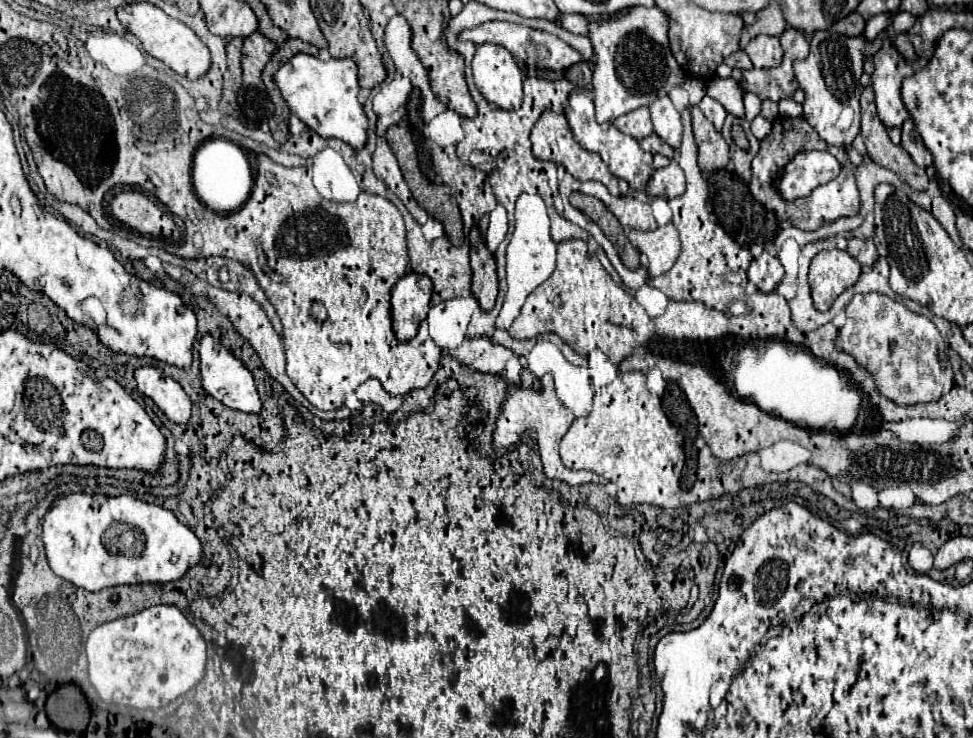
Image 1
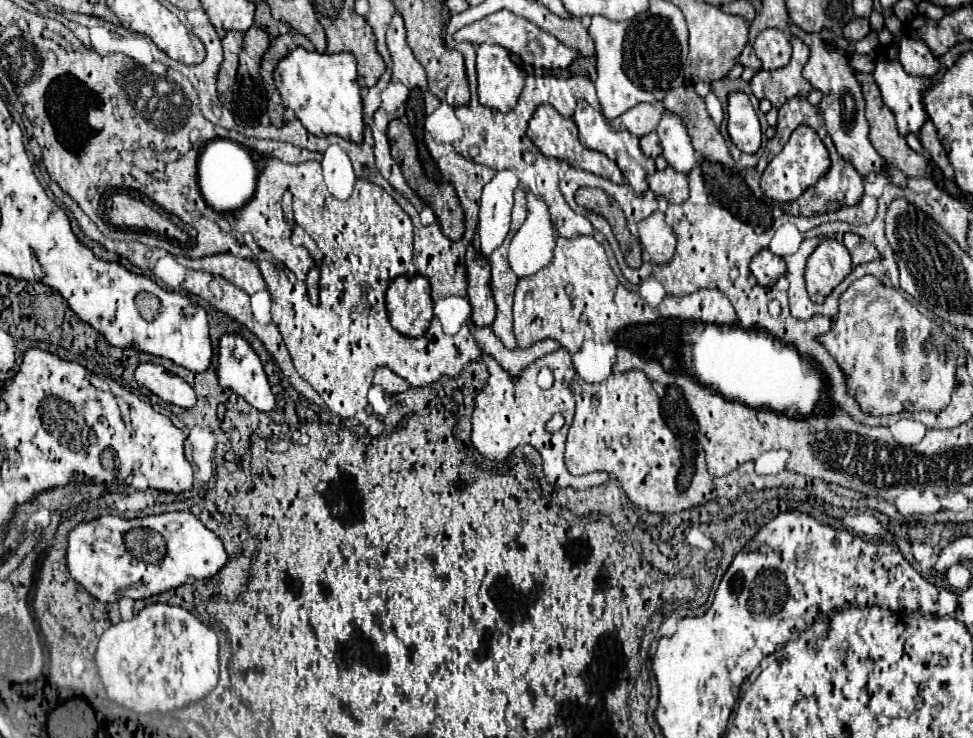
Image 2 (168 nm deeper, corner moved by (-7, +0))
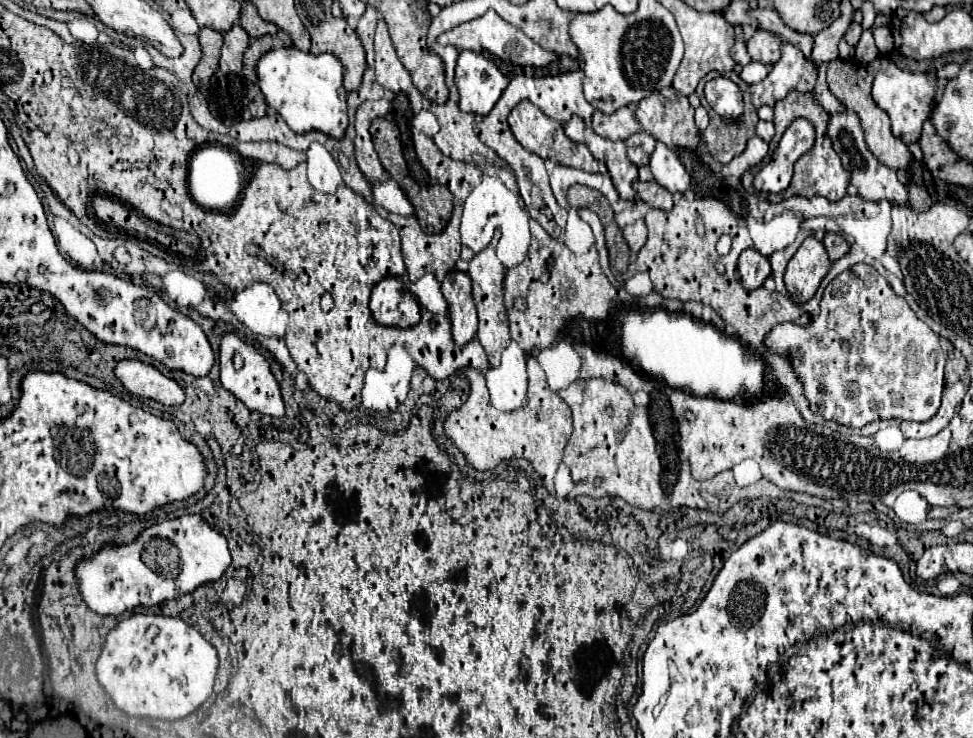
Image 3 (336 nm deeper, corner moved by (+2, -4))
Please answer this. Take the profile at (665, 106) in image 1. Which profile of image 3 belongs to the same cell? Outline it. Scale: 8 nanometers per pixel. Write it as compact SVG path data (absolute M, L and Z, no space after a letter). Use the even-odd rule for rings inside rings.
M657 143L655 151L651 155L649 167L651 167L653 179L671 193L677 193L677 191L683 193L691 185L691 177L687 175L685 167L681 165L677 153L669 151L669 147L663 143Z

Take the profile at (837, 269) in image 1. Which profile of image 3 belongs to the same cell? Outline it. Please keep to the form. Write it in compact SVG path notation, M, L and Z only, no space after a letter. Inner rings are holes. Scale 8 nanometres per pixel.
M807 237L785 269L785 287L795 303L807 303L827 275L831 261L821 241Z

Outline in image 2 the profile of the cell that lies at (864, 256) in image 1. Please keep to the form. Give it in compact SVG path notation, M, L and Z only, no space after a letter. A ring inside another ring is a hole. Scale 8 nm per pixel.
M854 233L844 235L844 245L848 247L854 265L862 265L862 263L870 263L870 261L878 259L876 247L872 243L868 243L866 239L854 235Z

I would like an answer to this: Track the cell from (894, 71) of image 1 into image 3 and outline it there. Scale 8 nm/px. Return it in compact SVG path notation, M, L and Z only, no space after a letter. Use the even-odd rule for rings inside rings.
M877 57L867 65L867 69L875 75L873 81L873 101L887 111L893 135L899 137L903 143L915 143L921 135L921 125L925 119L929 119L931 109L935 105L935 89L937 89L937 77L931 73L909 73L899 69L891 59Z

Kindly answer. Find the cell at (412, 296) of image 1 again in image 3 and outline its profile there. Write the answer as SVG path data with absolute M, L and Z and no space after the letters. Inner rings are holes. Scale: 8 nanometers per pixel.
M397 277L381 279L371 293L369 309L379 325L407 329L419 323L421 311L413 293Z

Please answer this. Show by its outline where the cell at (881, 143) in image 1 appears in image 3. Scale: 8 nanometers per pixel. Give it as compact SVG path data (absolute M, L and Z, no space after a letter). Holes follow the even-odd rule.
M841 57L829 61L829 69L827 69L827 83L831 93L849 109L853 111L859 119L861 119L861 127L865 131L865 141L869 145L869 151L887 167L891 169L905 169L911 161L911 153L907 149L907 145L897 139L891 133L891 121L889 115L875 105L873 97L871 97L871 85L873 85L873 75L857 61L845 61Z

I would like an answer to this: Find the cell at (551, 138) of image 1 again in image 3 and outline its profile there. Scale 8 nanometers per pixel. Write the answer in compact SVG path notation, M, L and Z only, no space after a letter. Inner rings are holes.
M521 101L519 105L513 107L513 111L509 113L507 117L509 121L509 127L515 135L515 139L531 153L537 153L539 157L543 159L551 159L553 163L559 163L559 165L567 165L567 167L577 167L577 169L583 169L583 171L589 171L589 173L597 173L599 171L599 161L591 155L591 151L587 149L587 145L583 143L573 143L567 135L563 125L551 117L547 117L541 109L537 109L531 101Z

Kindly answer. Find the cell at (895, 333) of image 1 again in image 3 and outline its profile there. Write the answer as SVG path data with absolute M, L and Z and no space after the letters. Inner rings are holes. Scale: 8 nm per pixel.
M857 263L839 273L823 291L819 303L819 315L811 317L807 327L795 323L779 323L765 335L767 351L775 351L791 361L799 381L803 383L803 395L809 401L809 409L823 419L837 421L847 427L865 427L879 419L905 419L905 421L929 421L939 405L943 391L943 367L947 355L935 335L909 307L905 297L897 295L889 283L865 263Z

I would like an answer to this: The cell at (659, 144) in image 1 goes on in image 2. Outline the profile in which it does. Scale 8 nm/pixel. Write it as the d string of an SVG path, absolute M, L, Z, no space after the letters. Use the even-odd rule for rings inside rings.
M648 133L640 139L640 147L642 151L648 155L648 157L658 157L662 153L662 147L660 147L660 139L656 133Z

